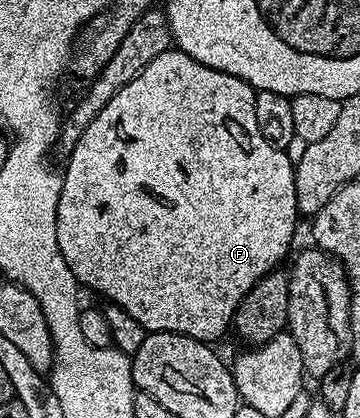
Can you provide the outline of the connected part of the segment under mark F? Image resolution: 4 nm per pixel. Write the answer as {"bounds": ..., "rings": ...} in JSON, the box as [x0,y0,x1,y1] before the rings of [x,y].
{"bounds":[56,48,298,344],"rings":[[[173,48],[162,52],[162,56],[158,56],[158,60],[150,60],[150,64],[146,64],[146,68],[142,68],[142,72],[138,76],[134,76],[134,80],[130,80],[130,84],[126,84],[126,88],[122,88],[122,92],[118,92],[118,96],[114,96],[114,100],[110,100],[110,104],[106,104],[106,108],[102,108],[102,112],[98,112],[98,116],[94,116],[94,120],[90,120],[90,128],[86,128],[86,132],[82,132],[74,152],[67,155],[68,167],[63,167],[62,170],[64,183],[62,184],[62,192],[58,196],[58,212],[56,213],[58,248],[62,248],[62,256],[66,260],[66,264],[70,264],[70,272],[74,272],[77,283],[81,287],[87,288],[89,286],[94,293],[108,298],[104,300],[107,300],[111,305],[121,306],[126,312],[130,312],[130,316],[134,316],[134,320],[138,320],[138,324],[142,324],[149,332],[165,330],[171,334],[188,334],[194,340],[209,344],[215,343],[215,338],[222,337],[227,330],[229,333],[238,304],[246,296],[246,292],[250,292],[250,288],[254,288],[254,284],[258,284],[258,280],[266,277],[271,270],[277,269],[284,257],[286,257],[285,259],[289,257],[288,249],[292,246],[292,237],[296,234],[296,218],[298,219],[296,189],[294,188],[294,176],[296,175],[294,163],[289,160],[281,147],[270,144],[270,140],[266,140],[266,136],[262,136],[262,132],[258,132],[258,120],[254,120],[255,99],[256,91],[253,90],[249,82],[243,82],[238,76],[230,76],[221,70],[198,64],[198,60],[194,60],[183,54],[182,51]]]}

